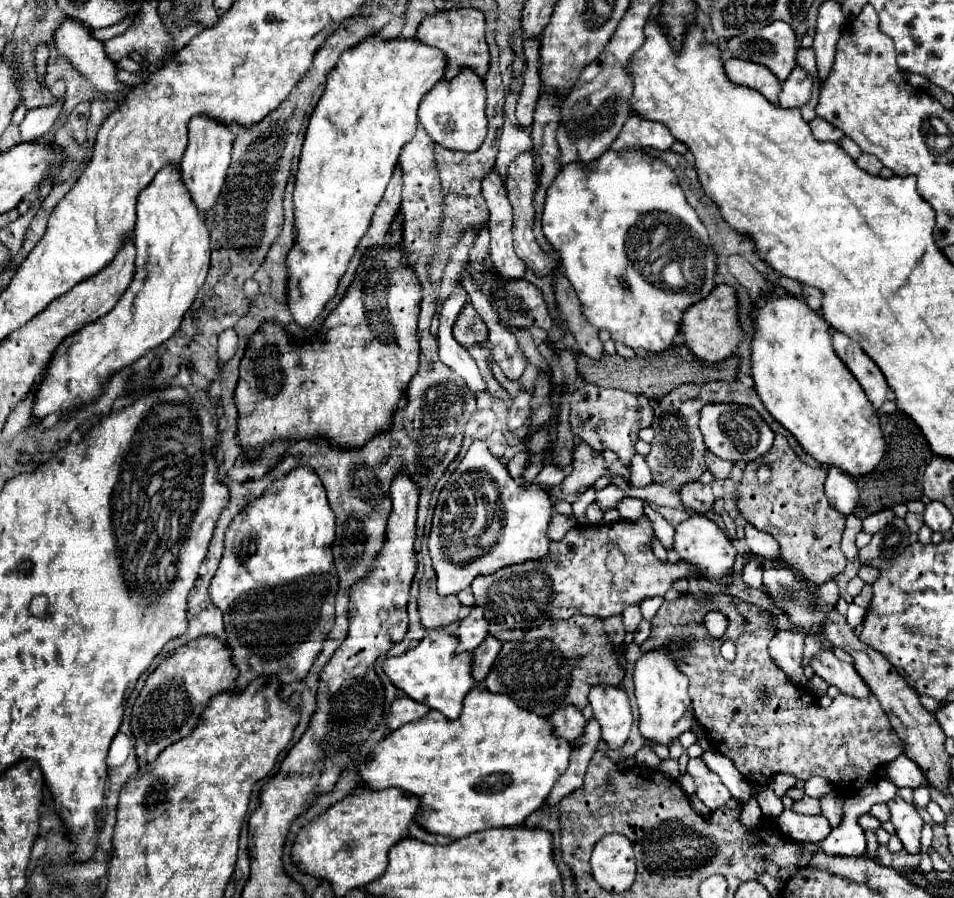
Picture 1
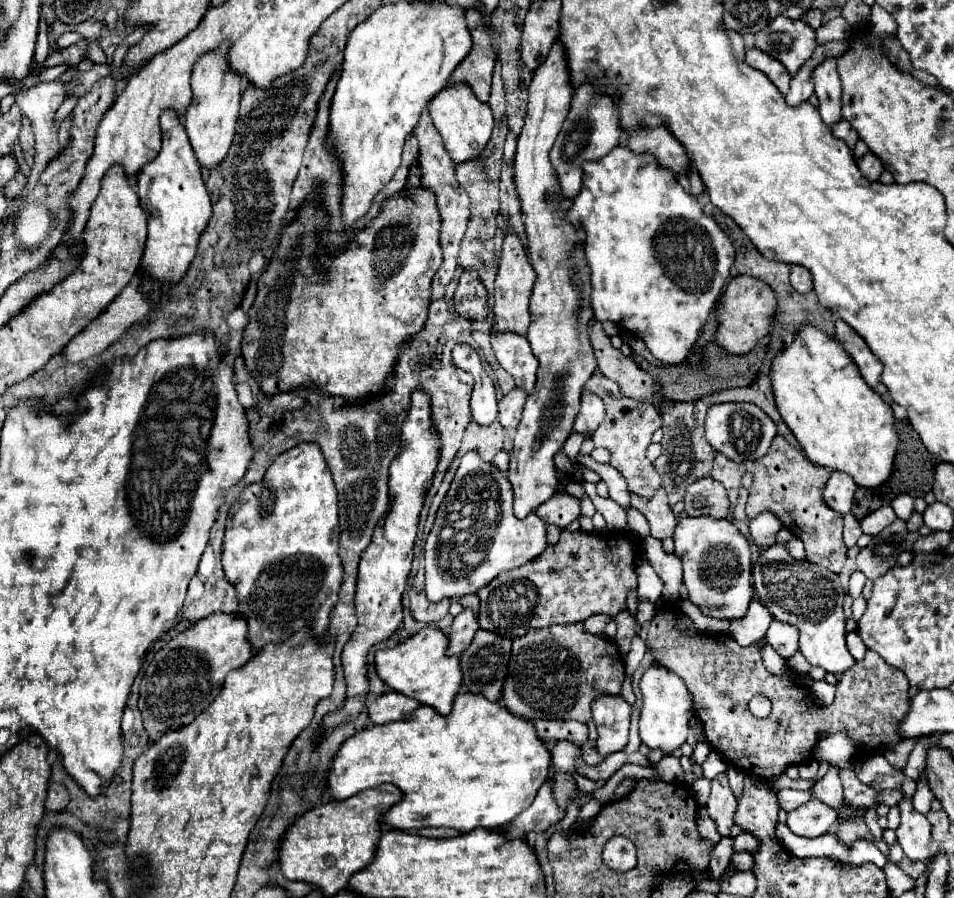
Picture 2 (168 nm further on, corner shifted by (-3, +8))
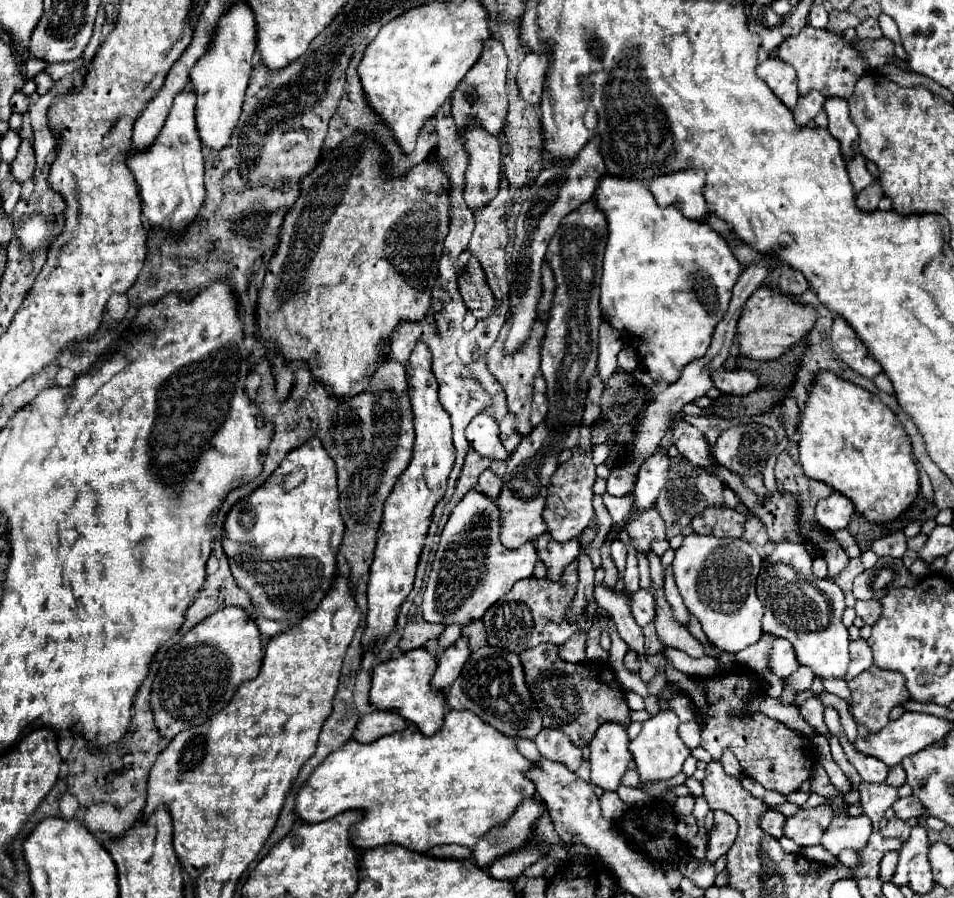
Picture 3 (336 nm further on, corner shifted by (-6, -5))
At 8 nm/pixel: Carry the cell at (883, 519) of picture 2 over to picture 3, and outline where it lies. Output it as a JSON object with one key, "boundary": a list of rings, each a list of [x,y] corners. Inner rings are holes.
{"boundary":[[[892,532],[884,538],[878,538],[872,544],[872,552],[878,556],[890,556],[890,558],[902,558],[906,552],[906,536],[904,532]]]}

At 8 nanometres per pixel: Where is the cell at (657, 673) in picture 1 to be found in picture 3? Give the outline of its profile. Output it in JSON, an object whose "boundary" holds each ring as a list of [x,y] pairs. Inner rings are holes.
{"boundary":[[[660,710],[656,716],[652,716],[650,720],[644,722],[642,732],[628,744],[628,750],[636,762],[636,770],[640,774],[640,784],[648,784],[648,782],[658,782],[658,780],[670,780],[676,774],[682,772],[682,764],[684,760],[690,756],[690,748],[682,742],[682,738],[678,736],[678,716],[674,714],[674,710]]]}

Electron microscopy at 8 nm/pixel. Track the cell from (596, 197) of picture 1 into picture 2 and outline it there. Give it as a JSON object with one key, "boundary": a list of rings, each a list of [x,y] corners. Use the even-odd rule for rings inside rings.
{"boundary":[[[617,145],[601,161],[583,163],[583,187],[565,211],[565,219],[585,231],[585,261],[591,271],[595,319],[613,321],[635,333],[661,363],[681,363],[729,279],[735,249],[723,229],[701,211],[697,199],[683,189],[671,169],[659,165],[651,153],[639,155],[623,145]],[[669,261],[677,263],[675,271],[669,271]]]}

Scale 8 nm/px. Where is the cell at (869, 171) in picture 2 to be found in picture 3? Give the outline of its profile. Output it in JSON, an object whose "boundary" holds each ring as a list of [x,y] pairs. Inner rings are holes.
{"boundary":[[[874,182],[874,186],[868,186],[868,190],[862,190],[858,196],[856,196],[856,206],[862,210],[862,212],[874,212],[878,208],[878,202],[882,198],[882,190],[880,190],[880,184]]]}

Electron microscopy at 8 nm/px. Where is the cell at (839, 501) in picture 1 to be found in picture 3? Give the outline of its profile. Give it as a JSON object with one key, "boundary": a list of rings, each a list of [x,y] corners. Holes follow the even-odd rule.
{"boundary":[[[832,492],[828,498],[824,498],[816,504],[816,522],[818,522],[818,526],[822,526],[828,532],[846,528],[852,514],[854,514],[852,502],[846,496],[836,494],[836,492]]]}

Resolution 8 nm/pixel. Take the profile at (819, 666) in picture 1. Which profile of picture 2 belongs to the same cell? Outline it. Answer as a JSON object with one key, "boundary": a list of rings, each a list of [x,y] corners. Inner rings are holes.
{"boundary":[[[775,545],[759,555],[753,567],[753,579],[757,599],[769,609],[769,613],[777,621],[799,629],[799,651],[811,665],[817,665],[827,673],[845,673],[855,665],[855,659],[845,647],[845,591],[837,573],[809,561],[797,561],[783,545]]]}

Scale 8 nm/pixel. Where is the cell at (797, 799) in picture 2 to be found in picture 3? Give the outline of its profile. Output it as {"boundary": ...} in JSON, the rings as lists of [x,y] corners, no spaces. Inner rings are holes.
{"boundary":[[[768,810],[762,818],[760,818],[760,828],[770,834],[772,838],[780,840],[780,832],[782,832],[782,822],[786,822],[786,816],[774,810]]]}

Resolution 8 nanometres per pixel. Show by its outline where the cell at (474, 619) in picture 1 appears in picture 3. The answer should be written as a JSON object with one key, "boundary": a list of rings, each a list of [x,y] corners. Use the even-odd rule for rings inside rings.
{"boundary":[[[460,638],[452,646],[448,646],[444,650],[444,654],[438,658],[438,668],[434,672],[434,678],[432,678],[430,686],[434,690],[448,692],[452,682],[460,676],[460,670],[466,664],[468,656],[470,656],[470,650],[468,650],[468,640],[466,638]]]}

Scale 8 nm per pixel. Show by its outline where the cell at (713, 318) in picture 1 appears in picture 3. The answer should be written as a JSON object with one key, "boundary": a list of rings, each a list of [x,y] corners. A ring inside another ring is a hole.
{"boundary":[[[758,288],[746,302],[744,312],[738,320],[740,354],[752,360],[774,360],[800,342],[816,324],[818,312],[814,306],[804,306],[792,300],[788,294],[780,294],[772,288]]]}

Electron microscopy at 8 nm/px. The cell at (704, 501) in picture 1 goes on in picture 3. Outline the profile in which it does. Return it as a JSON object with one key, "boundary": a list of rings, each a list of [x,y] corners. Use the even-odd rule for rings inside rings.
{"boundary":[[[712,506],[704,510],[700,516],[692,520],[692,528],[698,534],[716,536],[716,538],[742,538],[746,518],[744,514],[726,508],[726,506]]]}

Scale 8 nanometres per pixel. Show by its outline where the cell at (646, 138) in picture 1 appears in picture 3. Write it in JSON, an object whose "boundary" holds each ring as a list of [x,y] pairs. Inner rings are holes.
{"boundary":[[[684,170],[650,180],[650,192],[658,206],[676,206],[686,218],[704,222],[710,208],[702,196],[702,170]]]}

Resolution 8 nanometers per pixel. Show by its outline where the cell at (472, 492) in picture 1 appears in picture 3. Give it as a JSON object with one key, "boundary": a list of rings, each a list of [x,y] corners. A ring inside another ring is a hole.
{"boundary":[[[470,490],[462,502],[458,502],[444,526],[442,538],[440,538],[440,548],[436,552],[436,560],[430,570],[428,586],[424,592],[424,602],[422,602],[422,616],[426,622],[432,624],[458,624],[466,626],[474,620],[480,620],[484,612],[498,602],[504,594],[510,592],[510,588],[522,580],[530,578],[534,572],[534,566],[538,562],[538,554],[534,550],[534,544],[528,542],[526,546],[518,550],[506,550],[498,538],[498,508],[494,506],[494,498],[486,498],[484,494]]]}

